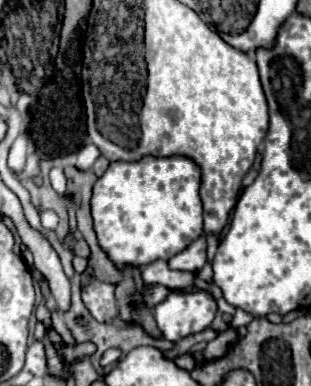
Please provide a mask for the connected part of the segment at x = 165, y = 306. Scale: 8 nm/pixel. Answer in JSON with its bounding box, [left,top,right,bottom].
[154,290,216,342]

